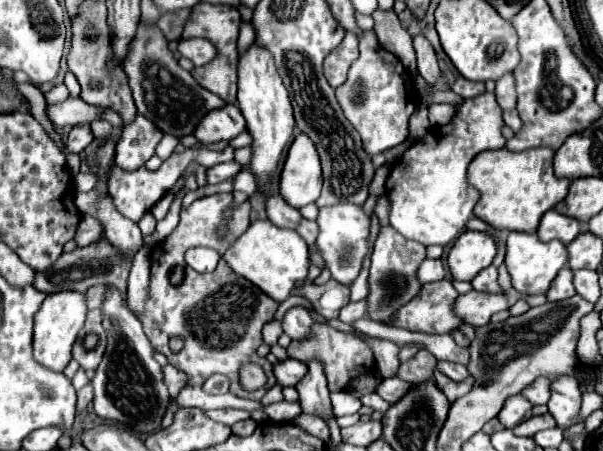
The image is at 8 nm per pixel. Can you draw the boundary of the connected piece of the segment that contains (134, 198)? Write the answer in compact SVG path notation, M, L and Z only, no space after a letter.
M196 148L196 150L184 150L182 154L172 154L158 170L148 170L148 168L138 168L138 170L134 170L134 172L124 172L124 170L120 170L118 166L112 166L110 168L110 180L108 180L108 194L110 194L110 198L112 198L112 202L114 202L114 206L116 206L116 210L122 214L122 216L126 216L126 218L130 218L132 222L140 222L142 220L142 216L146 214L146 212L150 212L152 210L152 206L176 184L176 180L186 172L186 168L192 164L192 162L198 162L200 166L204 166L204 168L212 168L212 166L216 166L216 164L220 164L220 162L228 162L228 160L232 160L234 158L234 148L226 148L226 150L222 150L222 152L212 152L212 150L208 150L208 148Z

